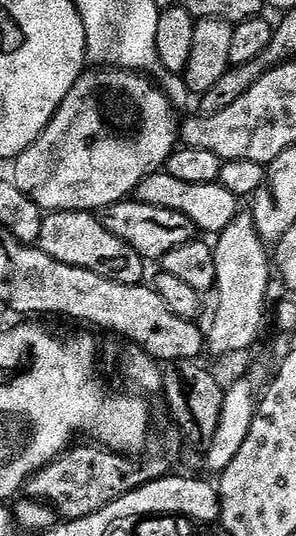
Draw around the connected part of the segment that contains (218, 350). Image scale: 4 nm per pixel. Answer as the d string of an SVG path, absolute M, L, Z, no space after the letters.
M237 213L235 220L215 239L216 315L212 331L206 334L206 350L212 354L240 354L260 338L264 326L264 306L268 302L268 283L273 281L274 266L264 237L258 232L251 213Z

